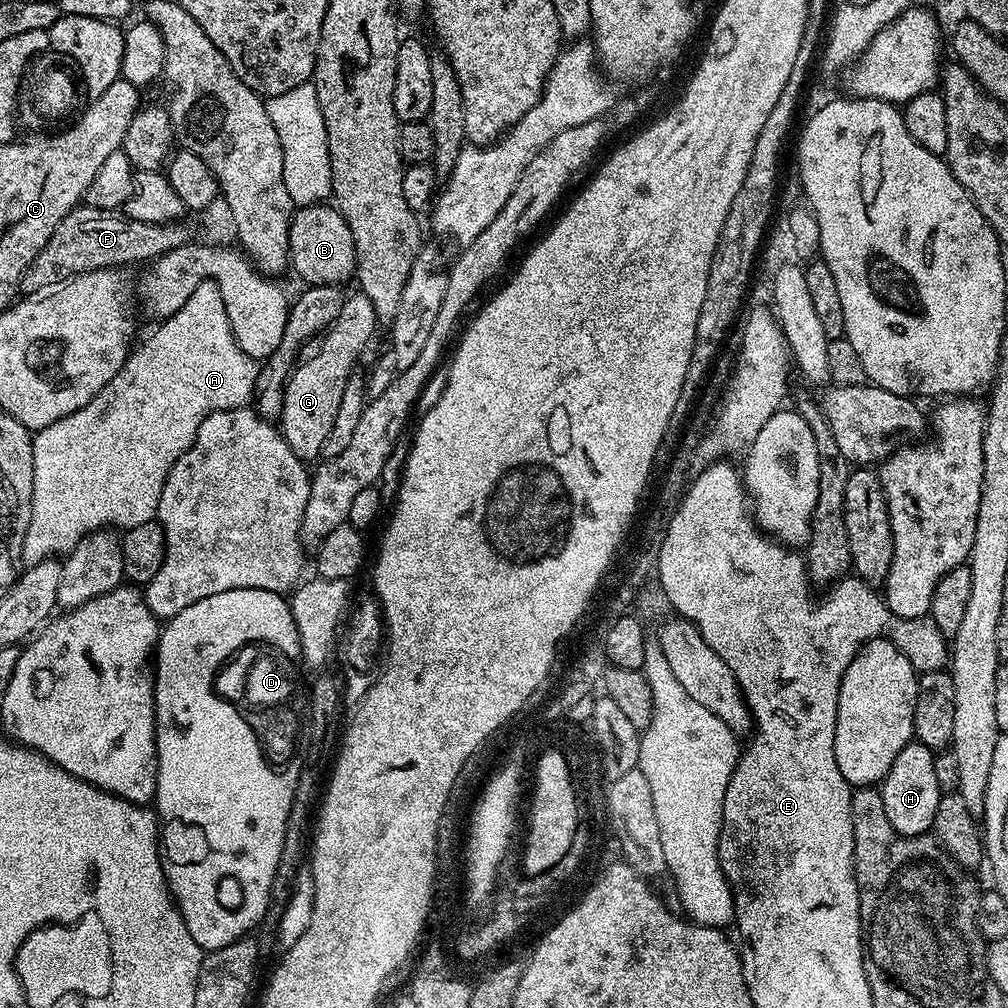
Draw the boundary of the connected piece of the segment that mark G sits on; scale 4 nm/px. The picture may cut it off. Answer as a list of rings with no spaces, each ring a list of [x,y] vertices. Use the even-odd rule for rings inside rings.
[[[359,290],[353,292],[353,296],[351,293],[345,299],[335,322],[319,337],[315,345],[317,348],[293,367],[288,385],[284,388],[278,427],[284,433],[284,441],[290,450],[294,450],[294,454],[298,454],[298,458],[305,462],[315,461],[315,456],[319,457],[323,453],[326,438],[330,438],[330,429],[334,427],[334,418],[338,418],[342,390],[346,390],[348,379],[354,374],[355,368],[352,367],[378,329],[374,306],[368,295]]]

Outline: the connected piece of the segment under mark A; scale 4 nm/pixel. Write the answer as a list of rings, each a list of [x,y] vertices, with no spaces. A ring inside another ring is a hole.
[[[201,279],[184,305],[157,324],[160,325],[129,352],[122,370],[82,410],[50,422],[50,426],[33,435],[32,517],[26,542],[22,542],[21,565],[31,566],[57,554],[67,554],[84,536],[100,529],[127,530],[156,520],[162,486],[166,486],[174,462],[194,442],[198,426],[211,412],[247,408],[253,403],[258,364],[238,346],[222,294],[213,280]]]

